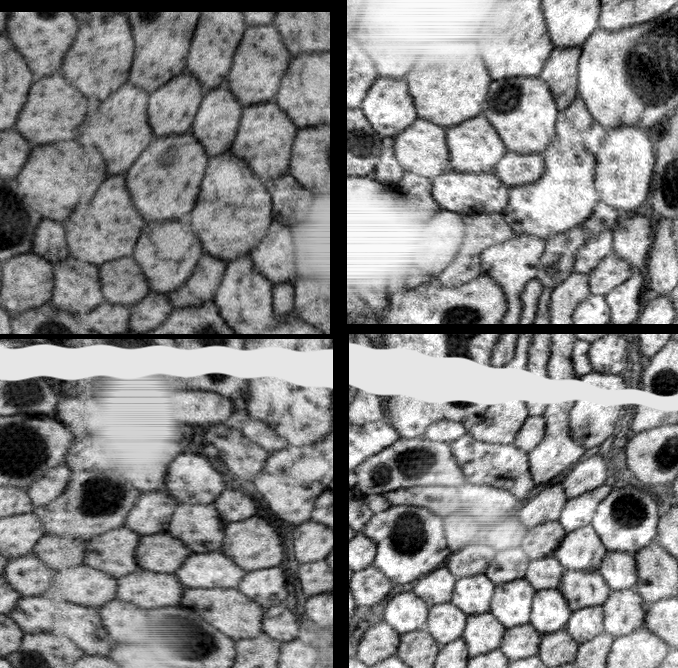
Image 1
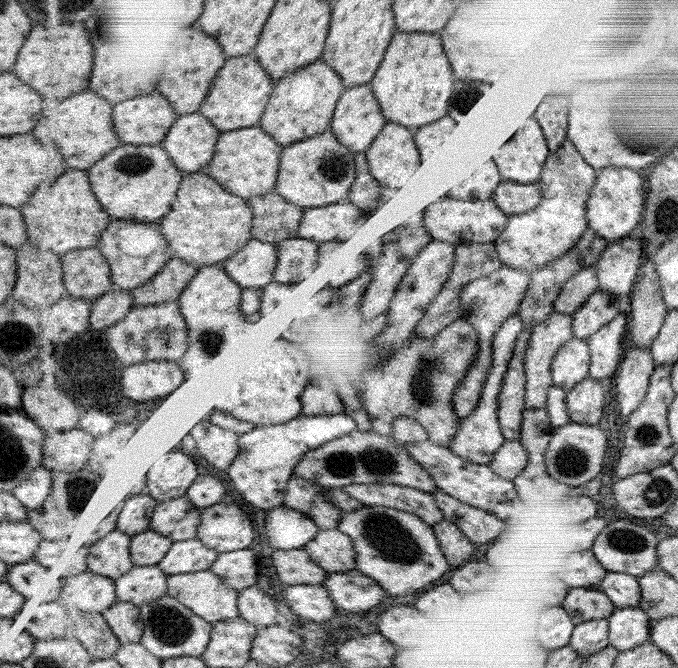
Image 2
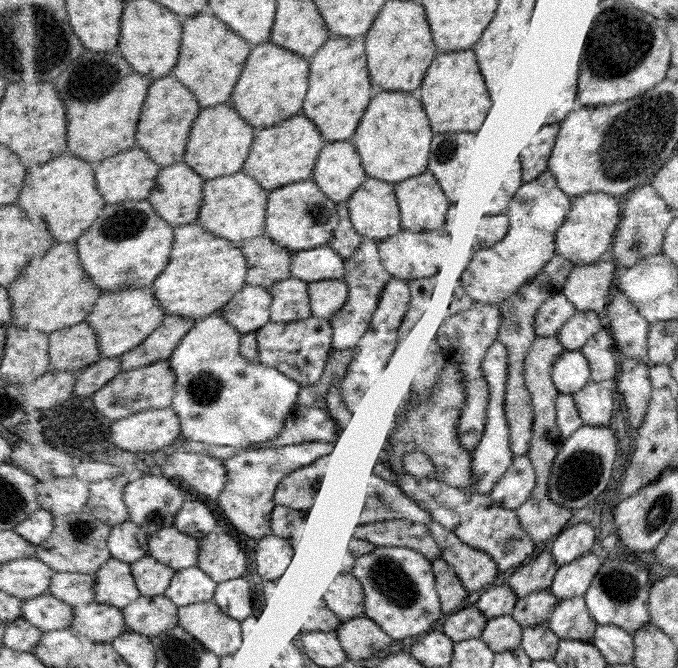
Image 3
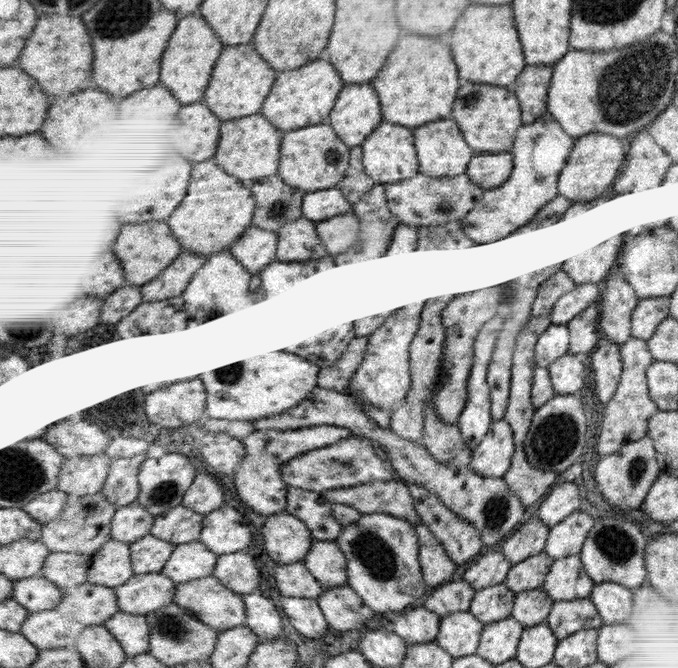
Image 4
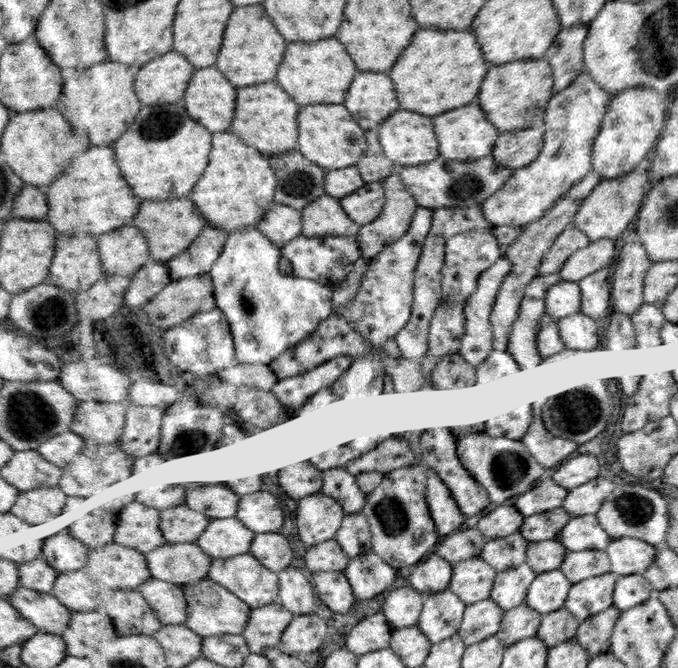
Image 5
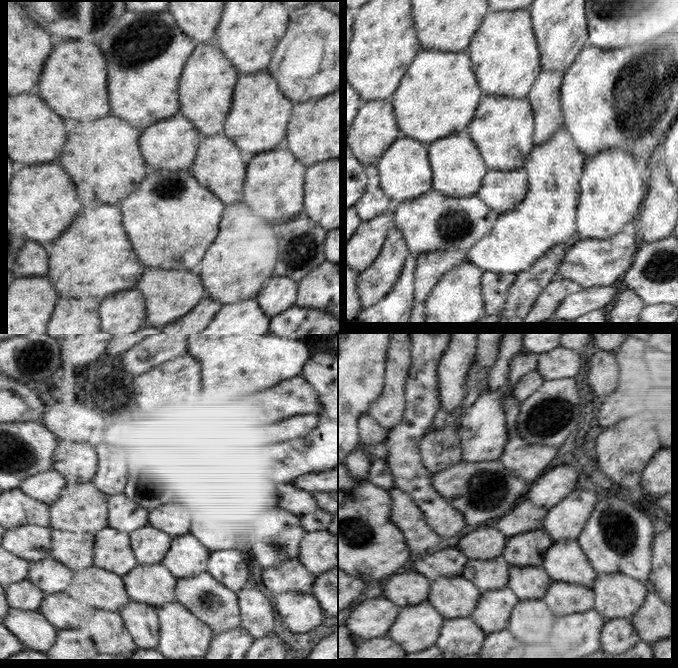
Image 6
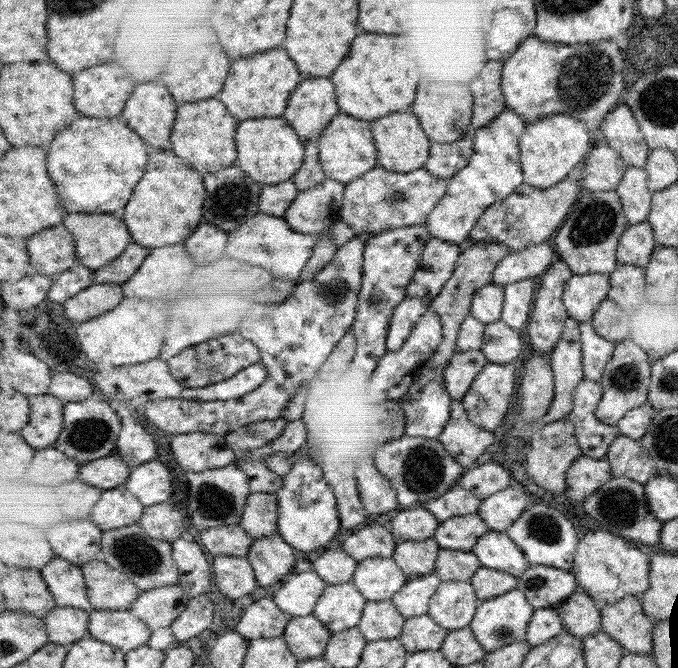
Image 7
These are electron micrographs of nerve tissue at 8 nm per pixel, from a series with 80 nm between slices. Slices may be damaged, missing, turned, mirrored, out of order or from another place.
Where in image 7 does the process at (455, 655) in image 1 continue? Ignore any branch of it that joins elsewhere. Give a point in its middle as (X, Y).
(346, 650)

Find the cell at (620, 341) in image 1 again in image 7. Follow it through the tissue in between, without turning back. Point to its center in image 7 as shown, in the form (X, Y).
(502, 345)

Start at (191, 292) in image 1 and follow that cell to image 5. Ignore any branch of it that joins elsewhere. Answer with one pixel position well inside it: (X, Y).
(208, 248)

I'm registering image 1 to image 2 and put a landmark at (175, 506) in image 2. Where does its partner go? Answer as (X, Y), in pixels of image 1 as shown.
(196, 515)

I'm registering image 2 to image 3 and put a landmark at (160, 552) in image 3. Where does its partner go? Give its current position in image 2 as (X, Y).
(161, 526)

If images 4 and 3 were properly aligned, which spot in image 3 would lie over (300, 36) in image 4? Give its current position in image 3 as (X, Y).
(274, 98)

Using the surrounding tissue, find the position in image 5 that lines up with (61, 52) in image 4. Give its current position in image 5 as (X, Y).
(79, 24)

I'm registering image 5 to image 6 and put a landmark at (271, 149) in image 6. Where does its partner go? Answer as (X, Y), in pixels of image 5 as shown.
(261, 85)

